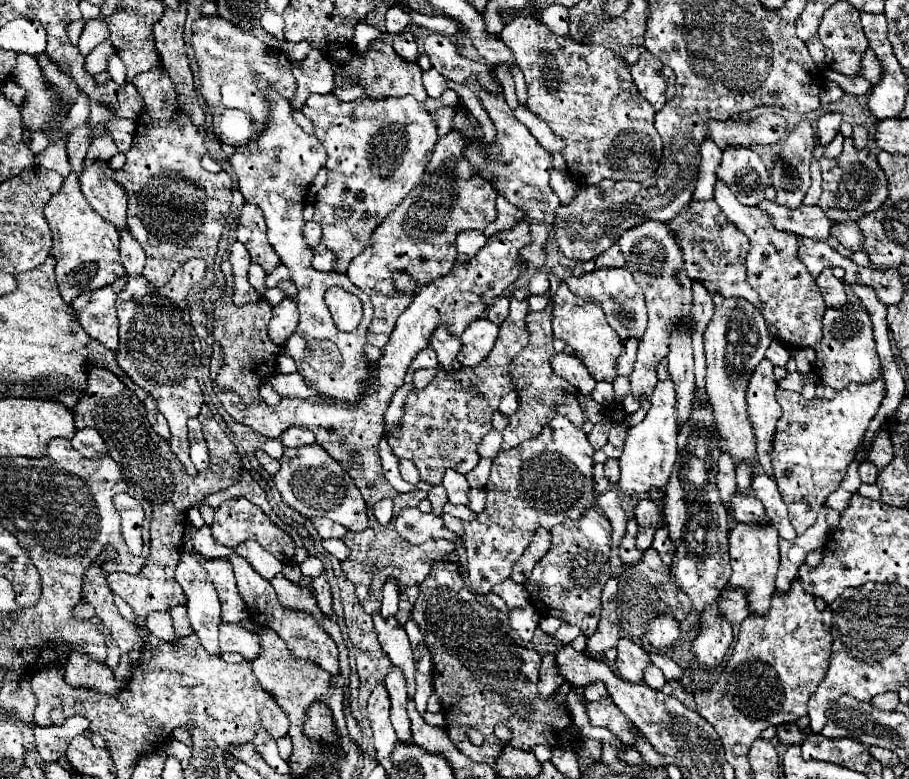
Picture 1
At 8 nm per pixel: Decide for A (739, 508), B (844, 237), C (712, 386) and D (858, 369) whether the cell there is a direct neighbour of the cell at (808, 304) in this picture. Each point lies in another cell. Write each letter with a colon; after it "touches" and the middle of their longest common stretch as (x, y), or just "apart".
A: apart
B: apart
C: touches (762, 316)
D: touches (821, 327)

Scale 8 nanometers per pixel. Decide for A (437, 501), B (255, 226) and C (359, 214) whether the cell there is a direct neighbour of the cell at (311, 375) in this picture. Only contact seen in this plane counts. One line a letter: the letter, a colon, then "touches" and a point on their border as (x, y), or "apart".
A: apart
B: touches (266, 229)
C: touches (323, 147)

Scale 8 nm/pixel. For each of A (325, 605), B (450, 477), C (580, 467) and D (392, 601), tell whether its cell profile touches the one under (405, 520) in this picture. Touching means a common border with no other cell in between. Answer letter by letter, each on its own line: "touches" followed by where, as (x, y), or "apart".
A: apart
B: apart
C: touches (451, 529)
D: apart

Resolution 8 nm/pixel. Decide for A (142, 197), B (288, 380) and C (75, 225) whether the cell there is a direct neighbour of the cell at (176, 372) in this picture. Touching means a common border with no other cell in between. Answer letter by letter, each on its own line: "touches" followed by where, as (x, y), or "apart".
A: touches (144, 261)
B: apart
C: touches (119, 253)

